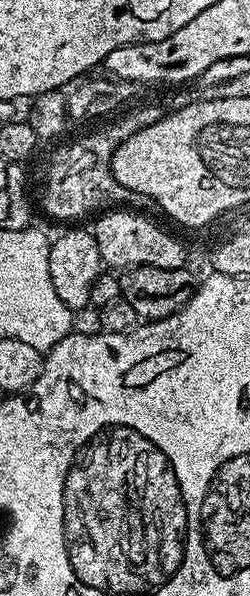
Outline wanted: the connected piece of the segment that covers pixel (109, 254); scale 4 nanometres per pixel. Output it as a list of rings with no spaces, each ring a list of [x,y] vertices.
[[[105,211],[97,219],[98,221],[91,225],[91,232],[95,235],[95,243],[99,243],[99,255],[102,262],[110,270],[124,271],[139,268],[141,265],[159,268],[186,268],[184,247],[167,230],[160,229],[155,222],[148,221],[145,217],[140,217],[137,211]]]

